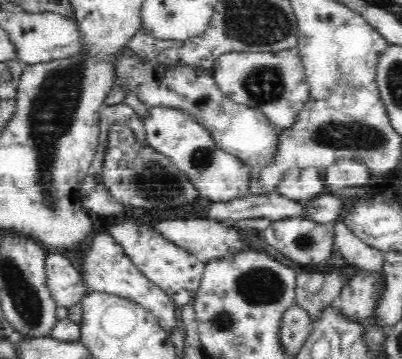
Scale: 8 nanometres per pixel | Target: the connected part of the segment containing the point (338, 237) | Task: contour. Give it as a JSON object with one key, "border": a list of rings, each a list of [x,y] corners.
{"border":[[[336,223],[331,227],[335,233],[333,243],[337,251],[341,252],[351,266],[355,266],[357,270],[376,270],[376,268],[380,270],[383,268],[384,255],[381,250],[366,244],[343,223]]]}

